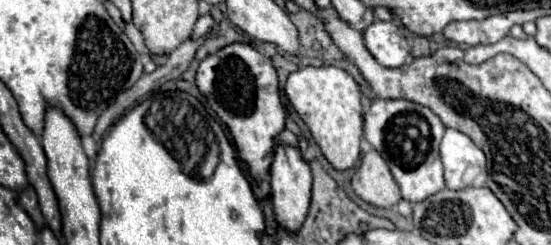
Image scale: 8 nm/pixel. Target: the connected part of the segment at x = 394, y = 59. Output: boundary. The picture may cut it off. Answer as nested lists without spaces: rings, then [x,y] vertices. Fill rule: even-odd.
[[[376,20],[364,32],[366,48],[384,68],[400,68],[410,60],[410,44],[392,22]]]

